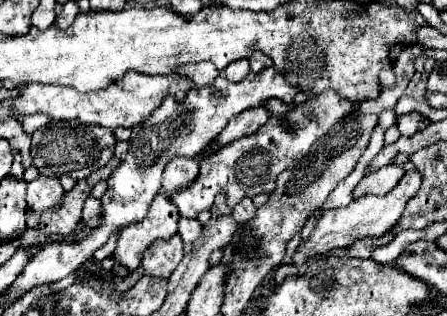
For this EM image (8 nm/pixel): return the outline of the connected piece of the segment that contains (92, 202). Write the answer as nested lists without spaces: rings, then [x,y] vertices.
[[[88,197],[86,203],[84,203],[82,219],[86,221],[88,227],[96,227],[98,225],[98,215],[100,215],[100,201],[96,197]]]

